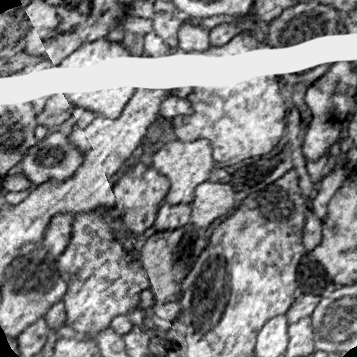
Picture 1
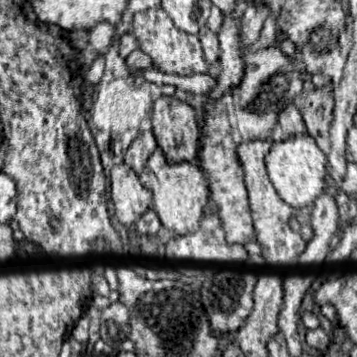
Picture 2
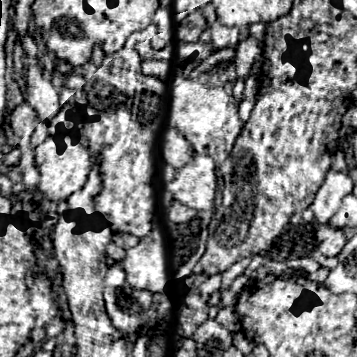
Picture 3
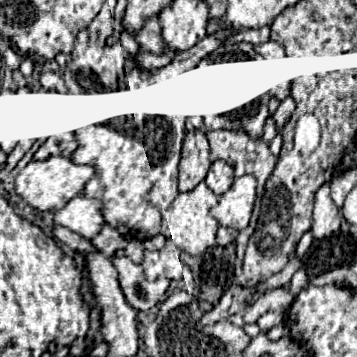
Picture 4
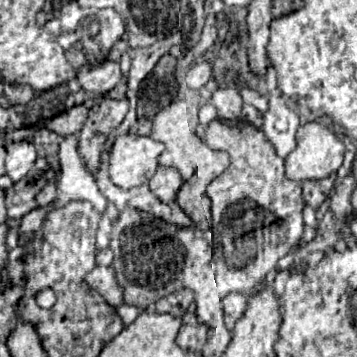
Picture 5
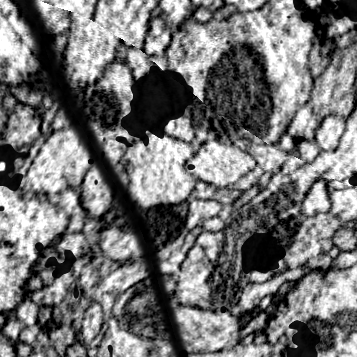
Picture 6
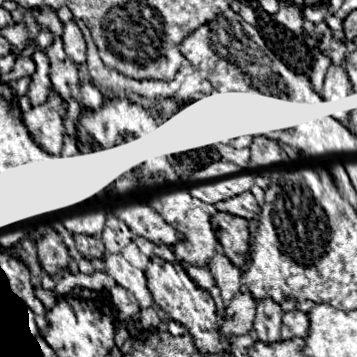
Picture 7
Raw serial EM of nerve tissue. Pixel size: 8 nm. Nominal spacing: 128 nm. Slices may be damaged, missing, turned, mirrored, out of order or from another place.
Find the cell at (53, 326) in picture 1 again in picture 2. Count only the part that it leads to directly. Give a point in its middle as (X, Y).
(149, 0)

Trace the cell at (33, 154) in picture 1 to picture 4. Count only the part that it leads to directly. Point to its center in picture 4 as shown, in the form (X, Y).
(136, 149)

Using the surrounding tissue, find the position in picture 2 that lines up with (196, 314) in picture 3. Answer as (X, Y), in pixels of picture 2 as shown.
(125, 288)

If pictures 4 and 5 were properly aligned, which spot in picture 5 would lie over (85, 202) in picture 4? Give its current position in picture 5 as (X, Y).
(280, 145)

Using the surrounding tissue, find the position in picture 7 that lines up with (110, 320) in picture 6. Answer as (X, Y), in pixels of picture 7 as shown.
(90, 30)

